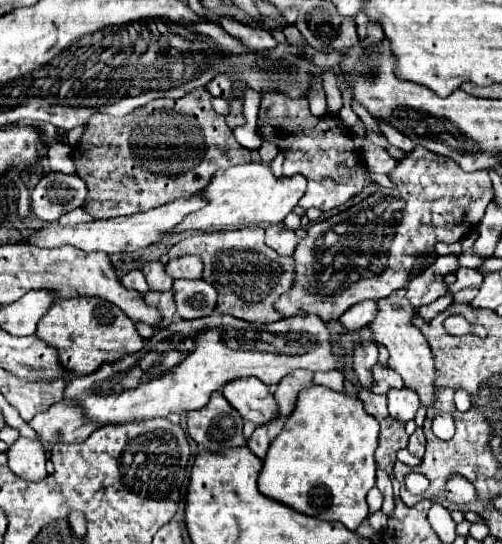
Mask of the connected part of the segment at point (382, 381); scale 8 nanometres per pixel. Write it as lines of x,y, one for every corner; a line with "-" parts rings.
375,365
371,369
371,373
373,373
373,387
371,387
373,393
387,393
390,389
401,389
404,387
401,376
390,368

